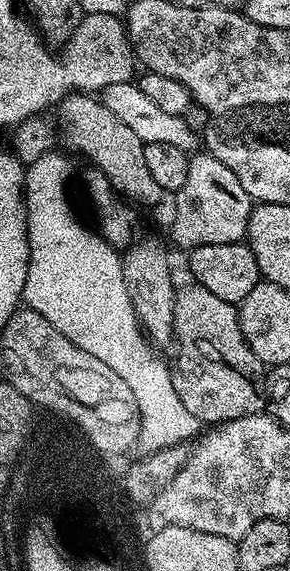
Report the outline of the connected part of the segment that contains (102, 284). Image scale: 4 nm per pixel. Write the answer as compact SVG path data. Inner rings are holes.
M49 154L27 163L24 171L28 271L23 305L46 316L66 340L78 344L82 352L98 356L102 364L114 368L114 372L126 380L130 392L134 392L134 400L138 400L138 446L141 451L151 452L187 443L187 438L195 439L201 433L202 423L190 416L182 400L178 400L169 363L152 351L153 343L136 319L124 279L121 251L91 225L83 226L74 206L64 206L64 202L60 202L60 190L70 190L70 186L60 186L60 178L64 178L64 170L60 170L60 162L52 162Z

